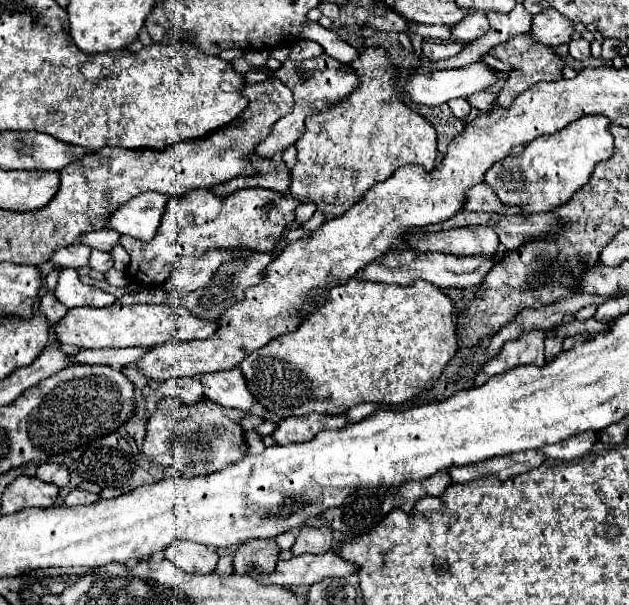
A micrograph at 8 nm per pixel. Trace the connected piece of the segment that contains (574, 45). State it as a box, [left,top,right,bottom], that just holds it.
[568,39,590,61]

